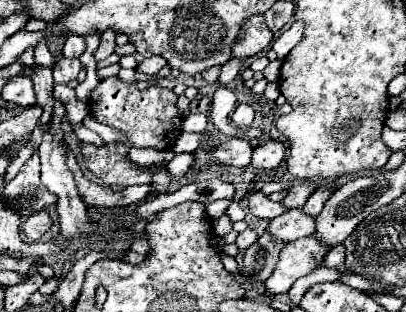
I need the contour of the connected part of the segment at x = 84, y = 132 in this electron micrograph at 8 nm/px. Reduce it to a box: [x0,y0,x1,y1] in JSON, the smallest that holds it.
[73,126,101,146]

